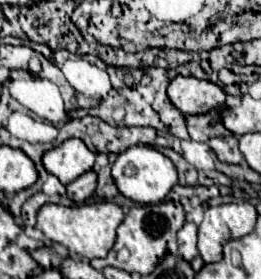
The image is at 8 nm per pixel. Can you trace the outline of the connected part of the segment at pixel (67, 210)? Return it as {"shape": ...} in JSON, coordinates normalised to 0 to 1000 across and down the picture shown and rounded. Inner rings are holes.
{"shape":[[[341,724],[295,738],[172,731],[142,767],[142,817],[157,817],[157,832],[188,860],[249,882],[272,910],[356,932],[356,925],[402,925],[418,910],[441,867],[441,824],[471,796],[471,781],[479,781],[471,753],[433,724]]]}

